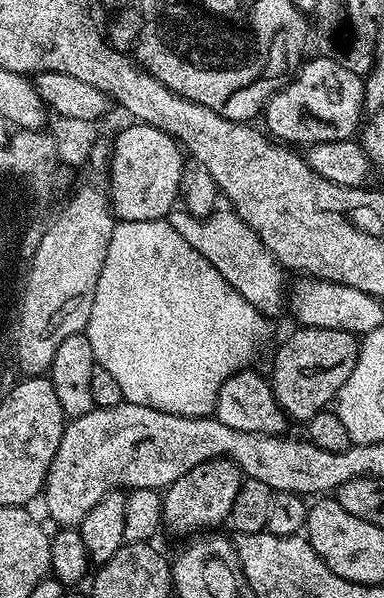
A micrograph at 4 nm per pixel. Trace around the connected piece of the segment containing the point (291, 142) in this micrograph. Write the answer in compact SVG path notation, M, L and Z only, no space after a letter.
M311 56L295 77L279 93L272 95L264 110L265 132L290 147L351 140L359 132L364 117L363 78L348 71L348 67L340 67L333 57L317 56Z

